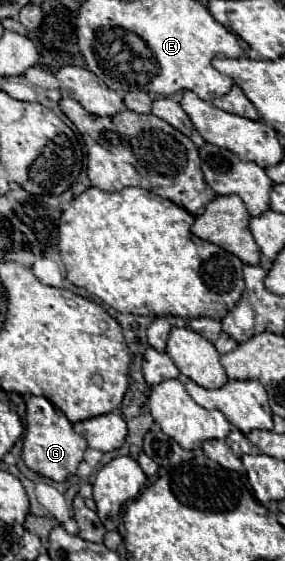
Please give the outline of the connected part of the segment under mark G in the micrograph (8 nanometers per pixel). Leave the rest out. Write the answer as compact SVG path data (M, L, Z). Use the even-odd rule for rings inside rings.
M44 396L28 398L26 402L26 436L24 436L24 448L22 448L22 460L24 464L34 470L36 474L50 478L54 482L64 482L70 476L76 474L78 464L84 460L84 450L88 448L88 442L74 432L70 420L64 416L60 408L56 408L50 400Z

